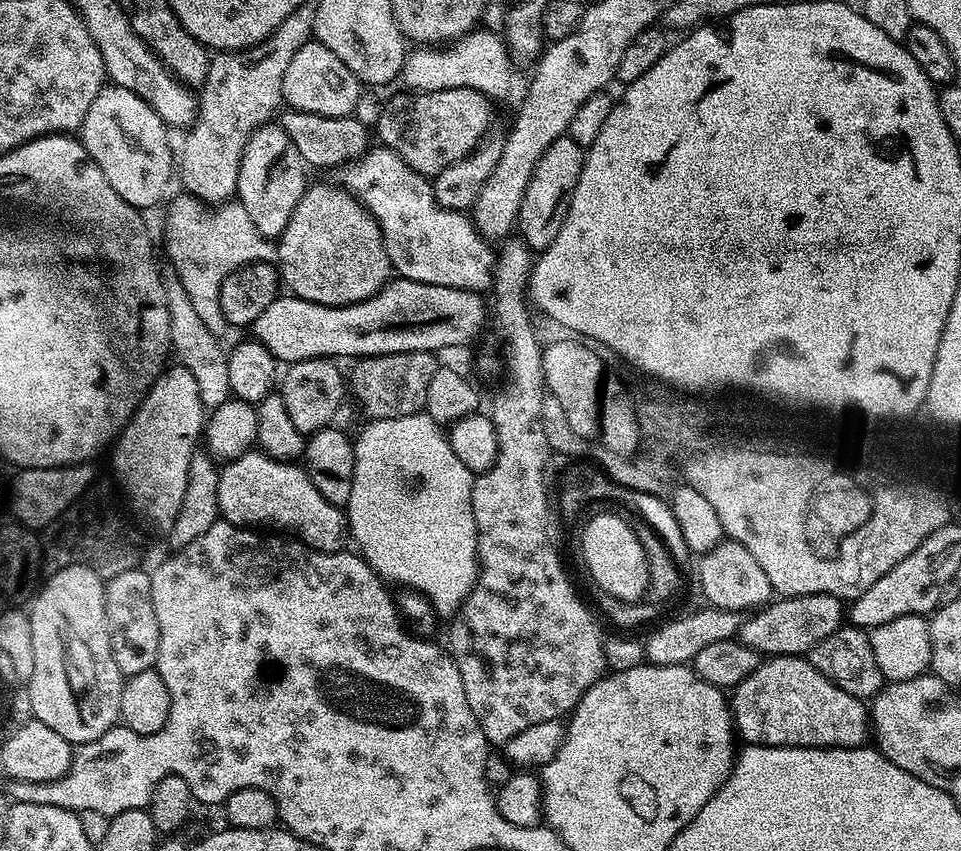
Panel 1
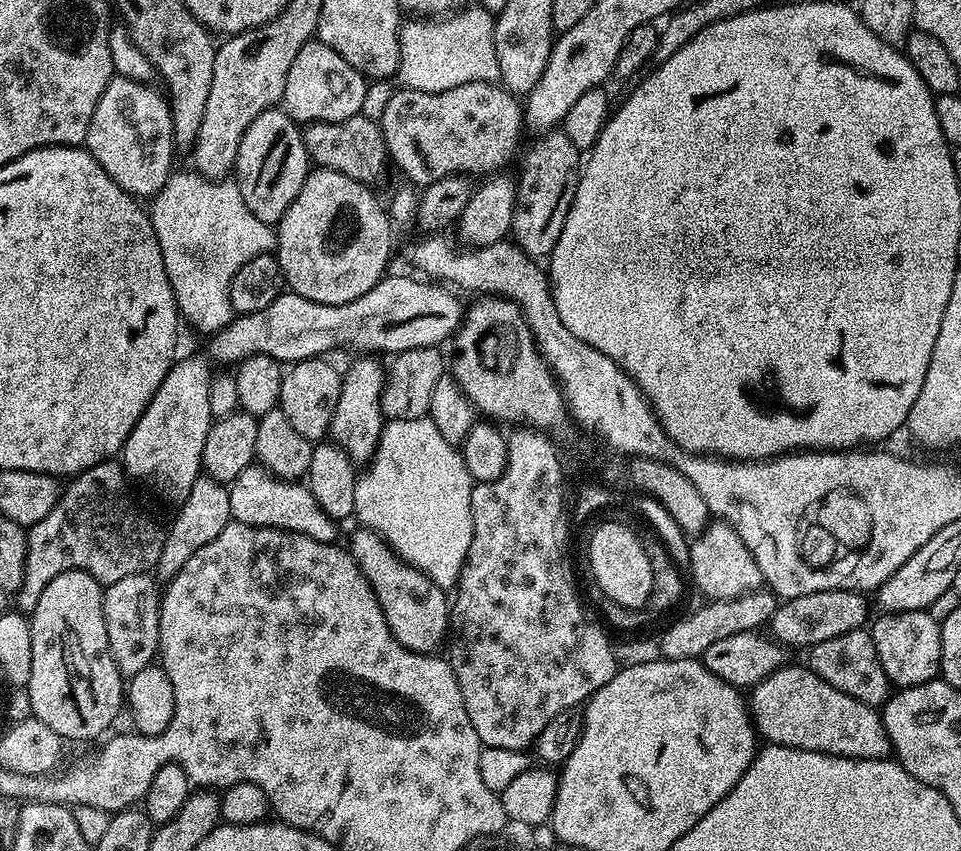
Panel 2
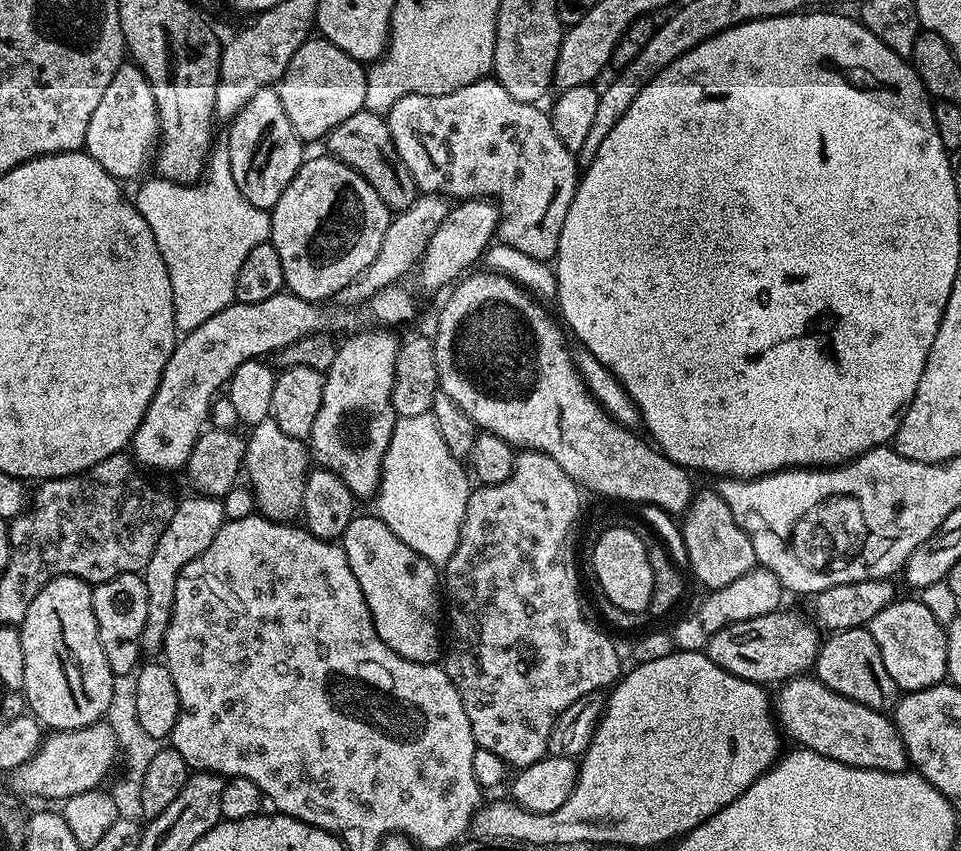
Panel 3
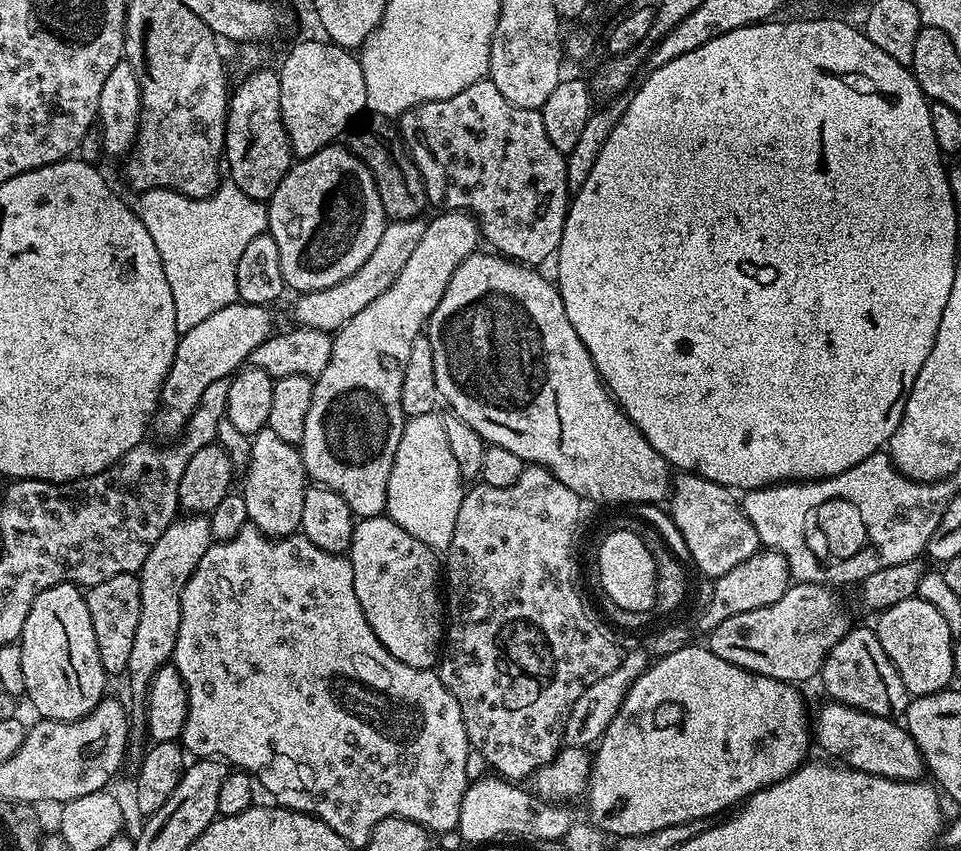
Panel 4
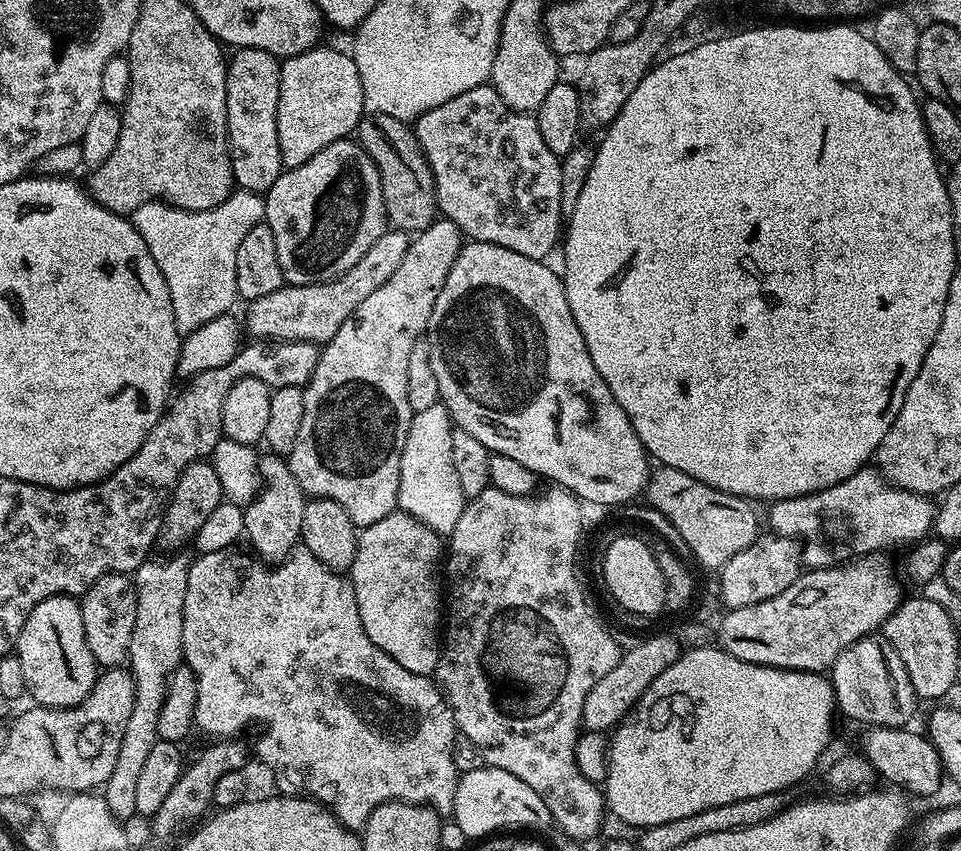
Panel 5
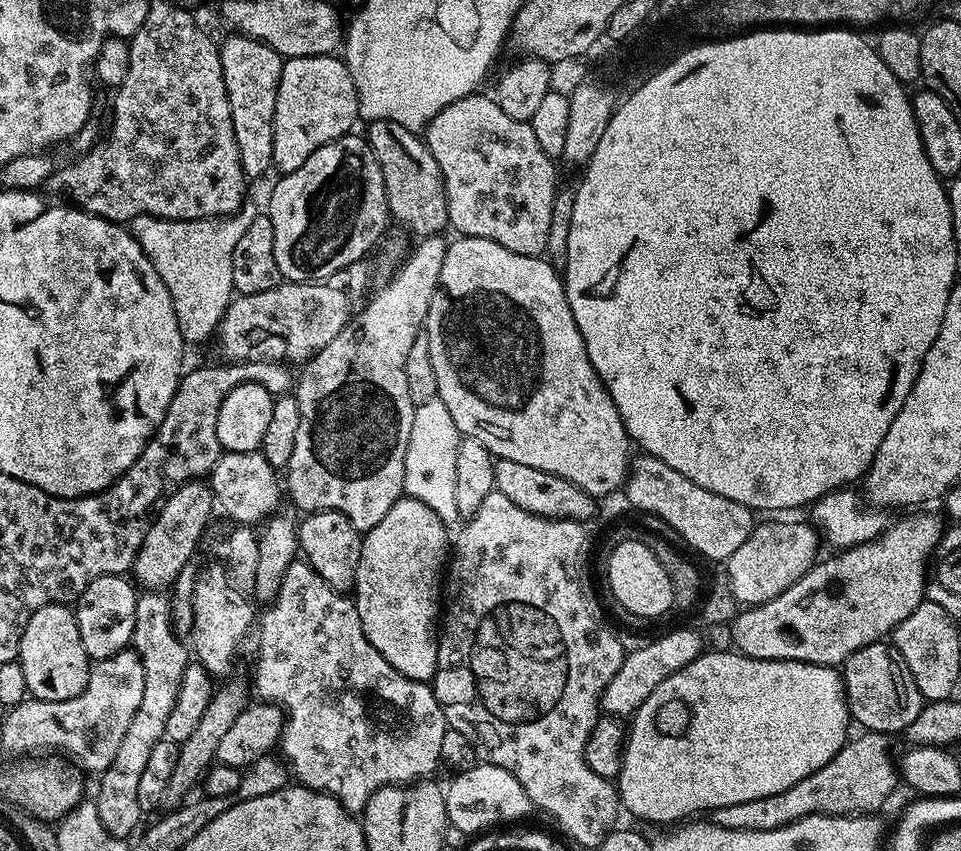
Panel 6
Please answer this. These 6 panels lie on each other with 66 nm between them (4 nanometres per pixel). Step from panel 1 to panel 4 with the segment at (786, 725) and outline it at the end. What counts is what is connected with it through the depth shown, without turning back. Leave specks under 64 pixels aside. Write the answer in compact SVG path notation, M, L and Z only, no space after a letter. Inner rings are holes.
M827 703L821 706L817 716L815 713L814 740L820 743L826 755L833 756L828 758L856 772L891 780L920 780L925 775L922 754L903 723L886 716L866 714L845 704Z

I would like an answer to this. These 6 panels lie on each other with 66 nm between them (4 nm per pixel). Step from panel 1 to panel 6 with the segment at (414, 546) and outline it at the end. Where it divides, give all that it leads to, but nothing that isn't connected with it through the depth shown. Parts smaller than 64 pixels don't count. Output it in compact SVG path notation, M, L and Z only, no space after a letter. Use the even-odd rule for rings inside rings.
M434 399L416 405L414 426L410 426L410 442L406 446L406 474L404 491L422 502L442 523L455 525L461 519L454 499L454 461L462 437L450 418L450 410L441 400Z

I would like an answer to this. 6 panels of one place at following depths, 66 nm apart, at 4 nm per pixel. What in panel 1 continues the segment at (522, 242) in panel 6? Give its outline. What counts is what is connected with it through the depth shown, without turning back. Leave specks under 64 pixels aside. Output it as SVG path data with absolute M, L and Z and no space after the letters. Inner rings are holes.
M451 88L433 92L417 91L415 94L408 90L403 91L397 96L390 97L388 101L386 99L383 101L374 132L375 135L376 132L380 135L379 143L383 147L394 150L410 167L418 170L418 174L435 178L442 170L446 170L446 166L466 158L489 135L488 127L492 124L493 101L478 90ZM566 134L559 136L548 147L546 154L542 154L530 178L530 186L526 186L518 221L519 235L524 237L533 253L544 252L550 246L550 242L558 238L558 230L562 230L562 222L566 222L574 186L578 186L578 178L582 174L585 155L585 149L579 148Z

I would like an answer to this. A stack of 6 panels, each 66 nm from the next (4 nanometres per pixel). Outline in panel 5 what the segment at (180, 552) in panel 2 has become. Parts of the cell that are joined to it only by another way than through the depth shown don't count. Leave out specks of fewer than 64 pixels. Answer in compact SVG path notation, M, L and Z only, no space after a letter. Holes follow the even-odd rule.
M164 554L168 556L160 556L155 558L149 558L142 562L142 566L138 566L134 573L134 583L136 585L136 601L138 602L138 614L134 614L134 634L130 634L130 650L128 651L128 659L126 661L127 667L132 674L132 681L134 682L134 710L130 710L130 718L126 718L126 734L122 734L122 748L118 752L117 765L114 766L114 771L110 774L110 778L107 779L105 785L102 788L102 795L107 805L110 806L111 812L118 817L122 822L135 815L135 783L138 782L140 771L143 769L143 765L146 762L147 757L150 754L151 747L156 744L156 741L160 739L158 734L158 714L162 712L162 702L164 701L164 695L168 689L168 677L171 676L174 671L184 659L184 647L182 646L182 618L184 617L184 599L186 598L186 582L188 581L188 566L190 563L189 557L180 555L184 554Z

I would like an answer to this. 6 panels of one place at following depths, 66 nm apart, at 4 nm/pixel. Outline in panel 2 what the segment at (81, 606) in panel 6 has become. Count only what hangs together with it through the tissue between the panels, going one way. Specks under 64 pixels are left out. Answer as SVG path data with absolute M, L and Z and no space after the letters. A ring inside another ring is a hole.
M130 574L130 578L121 578L119 582L104 588L104 621L106 622L106 638L110 646L110 658L114 658L114 666L121 677L127 678L138 674L138 670L146 670L146 666L157 659L160 651L160 598L161 589L156 589L157 581L148 574Z

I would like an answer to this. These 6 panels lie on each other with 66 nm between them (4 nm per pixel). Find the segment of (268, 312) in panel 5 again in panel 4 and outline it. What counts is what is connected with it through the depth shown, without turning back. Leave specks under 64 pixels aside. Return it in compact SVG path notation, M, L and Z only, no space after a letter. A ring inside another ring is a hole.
M420 218L391 221L385 227L374 254L370 254L370 258L362 262L362 266L358 266L358 270L354 270L350 278L334 286L326 286L326 290L305 292L297 299L300 301L292 308L292 316L296 319L293 321L301 328L317 328L333 334L339 332L346 322L350 322L350 318L354 318L354 314L366 310L366 306L370 306L370 302L374 302L378 294L386 294L386 290L390 290L394 278L402 274L410 254L418 247L424 233L424 225L425 221Z

